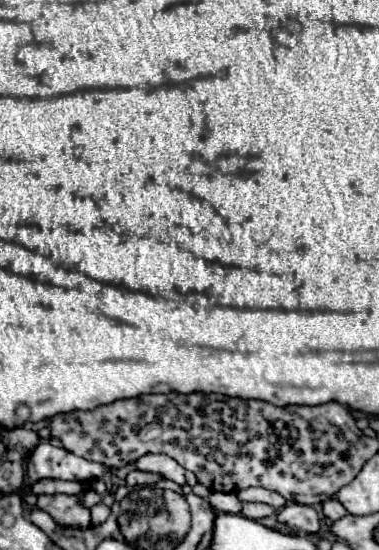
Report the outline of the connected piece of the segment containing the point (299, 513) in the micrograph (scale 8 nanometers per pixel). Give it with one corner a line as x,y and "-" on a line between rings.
289,503
277,513
277,521
281,525
289,525
291,529
297,529
301,533
321,533
319,515
313,507
301,505
301,503

